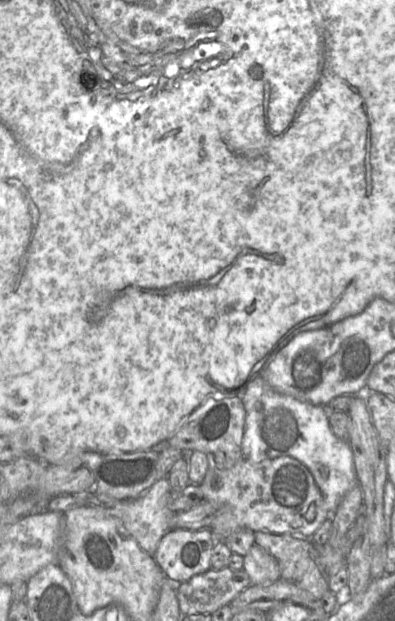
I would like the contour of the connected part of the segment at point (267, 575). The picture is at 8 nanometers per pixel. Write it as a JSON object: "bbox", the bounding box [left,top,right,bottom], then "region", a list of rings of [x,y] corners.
{"bbox":[243,544,281,585],"region":[[[257,544],[243,558],[244,569],[252,585],[269,585],[281,579],[278,561]]]}

